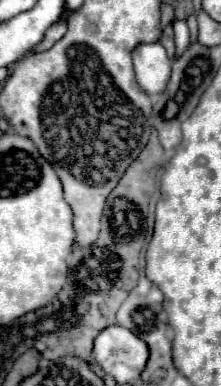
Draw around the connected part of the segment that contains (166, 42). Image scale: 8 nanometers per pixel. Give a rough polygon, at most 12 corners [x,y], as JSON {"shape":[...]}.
{"shape":[[172,25],[164,27],[160,41],[168,57],[174,57],[174,33]]}

